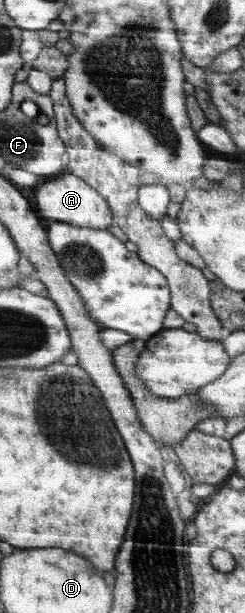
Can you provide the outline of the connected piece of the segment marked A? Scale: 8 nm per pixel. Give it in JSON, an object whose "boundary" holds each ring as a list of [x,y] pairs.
{"boundary":[[[68,172],[57,179],[43,181],[35,189],[35,205],[37,205],[37,211],[41,217],[76,224],[77,227],[107,229],[114,221],[108,200],[96,189],[93,189],[87,181],[83,181],[79,176],[71,175]]]}

